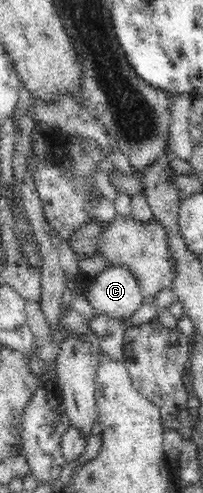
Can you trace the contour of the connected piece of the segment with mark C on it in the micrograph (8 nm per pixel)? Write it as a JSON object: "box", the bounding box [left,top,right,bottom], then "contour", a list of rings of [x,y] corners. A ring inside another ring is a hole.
{"box":[84,265,144,318],"contour":[[[110,265],[84,294],[98,314],[112,318],[129,317],[144,303],[139,281],[126,266]]]}

